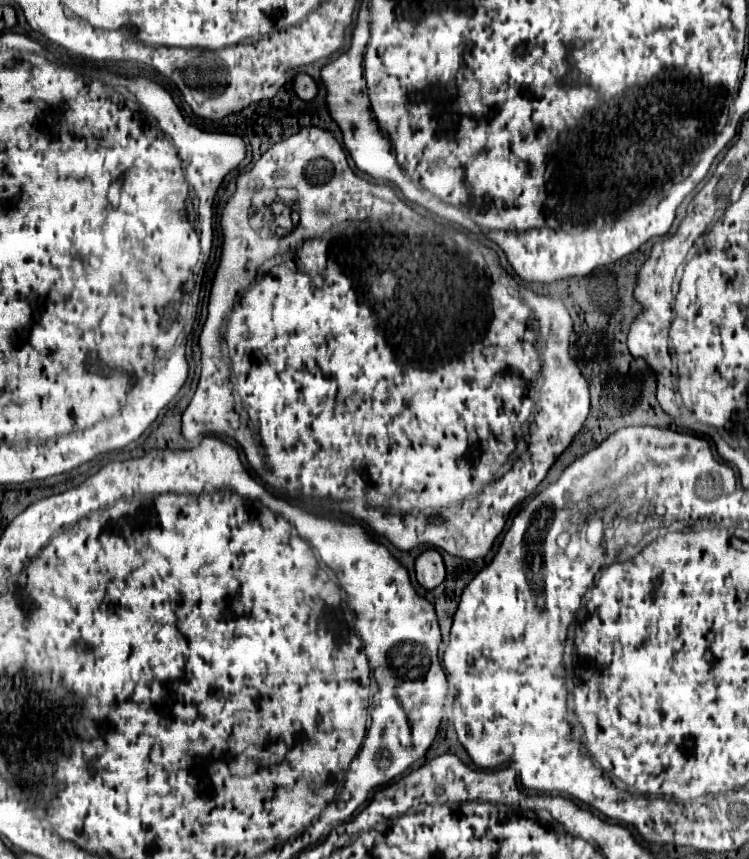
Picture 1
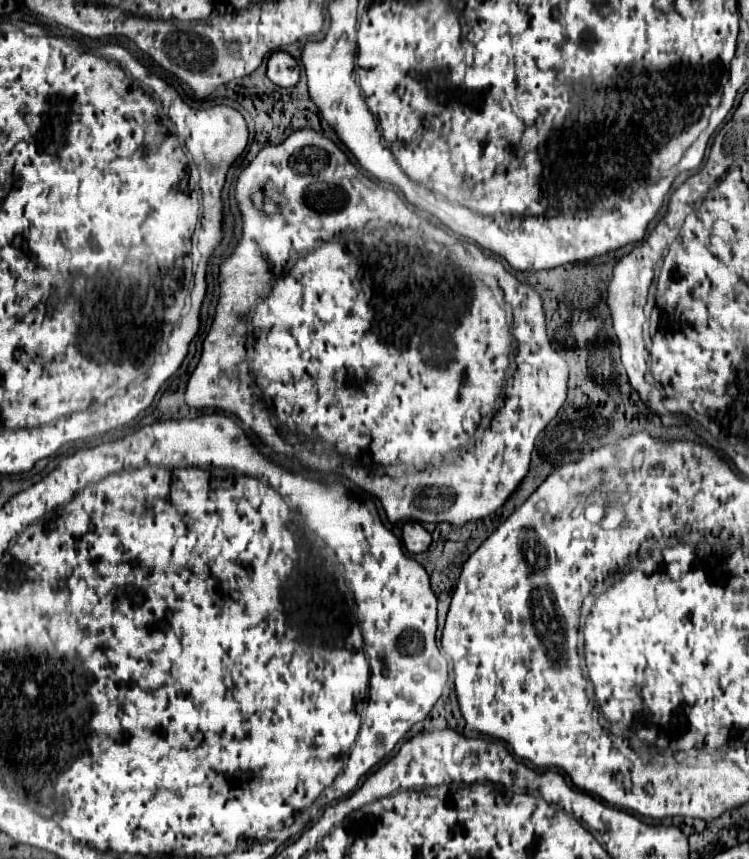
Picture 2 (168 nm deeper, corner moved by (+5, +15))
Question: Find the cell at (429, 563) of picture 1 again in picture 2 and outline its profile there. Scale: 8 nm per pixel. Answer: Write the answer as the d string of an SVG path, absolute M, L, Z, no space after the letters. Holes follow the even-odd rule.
M407 521L403 525L403 543L409 553L421 553L431 545L431 535L417 521Z

